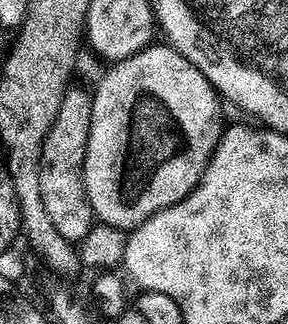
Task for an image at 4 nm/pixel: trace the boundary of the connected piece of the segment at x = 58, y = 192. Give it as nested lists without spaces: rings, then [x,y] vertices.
[[[70,87],[64,95],[55,122],[44,139],[43,153],[40,155],[40,195],[43,196],[44,210],[60,235],[73,243],[83,241],[96,222],[82,178],[84,155],[92,127],[93,102],[94,98],[89,92]]]

